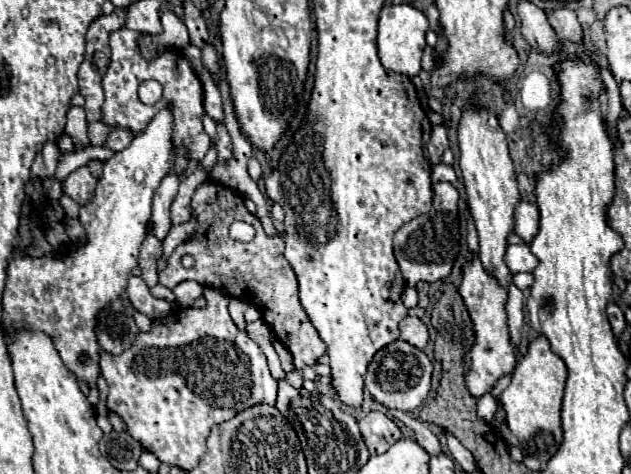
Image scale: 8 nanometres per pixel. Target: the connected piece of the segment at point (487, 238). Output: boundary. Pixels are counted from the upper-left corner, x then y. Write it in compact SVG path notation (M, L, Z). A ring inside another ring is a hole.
M465 110L459 124L459 148L461 148L461 172L467 190L467 204L479 234L479 260L487 274L491 274L503 288L509 288L513 274L505 264L507 238L513 232L513 212L521 200L517 190L517 176L509 158L505 134L493 112L487 110Z

